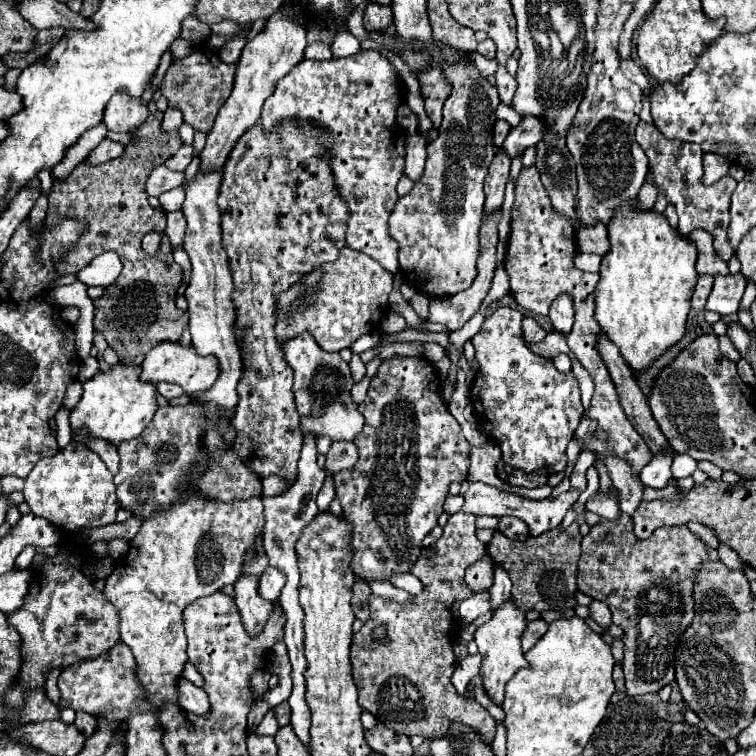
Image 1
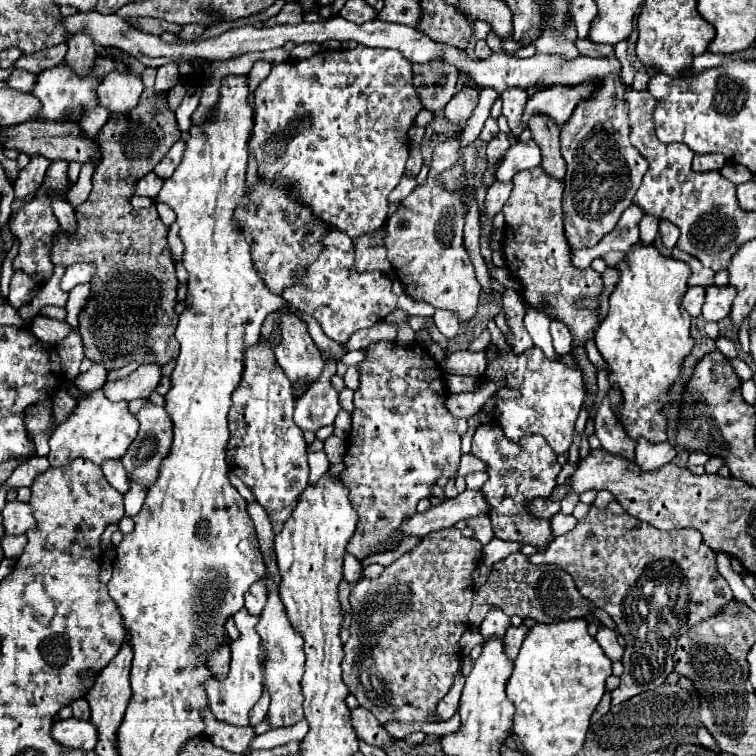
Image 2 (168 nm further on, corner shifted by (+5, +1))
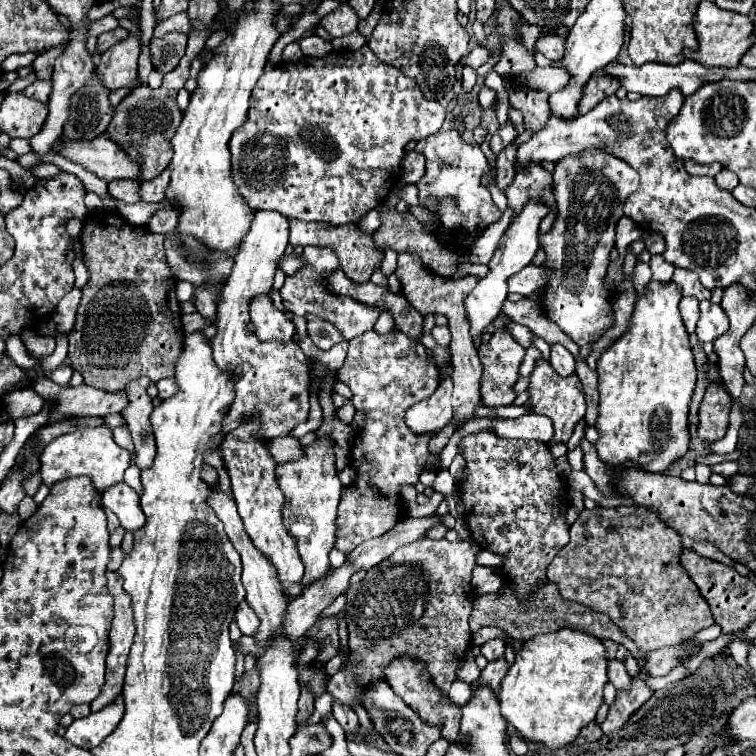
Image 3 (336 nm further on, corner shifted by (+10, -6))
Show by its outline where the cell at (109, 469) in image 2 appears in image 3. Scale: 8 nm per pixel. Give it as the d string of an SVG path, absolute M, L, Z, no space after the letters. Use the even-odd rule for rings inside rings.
M117 482L117 486L111 486L109 490L105 490L103 504L119 518L125 530L133 532L145 524L145 516L139 508L139 496L125 482Z

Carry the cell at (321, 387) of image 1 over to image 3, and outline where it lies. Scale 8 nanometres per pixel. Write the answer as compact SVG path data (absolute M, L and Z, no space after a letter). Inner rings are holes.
M267 294L253 298L251 308L251 322L255 326L255 336L261 342L289 342L295 334L295 326L293 322L289 322L281 310L277 310L273 306L273 302L269 300Z

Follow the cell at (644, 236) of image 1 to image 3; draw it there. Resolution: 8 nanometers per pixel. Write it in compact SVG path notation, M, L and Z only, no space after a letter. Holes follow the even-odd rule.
M651 280L647 292L637 296L631 314L631 326L621 334L609 348L603 350L597 362L599 374L599 418L597 432L599 440L595 444L599 458L611 466L637 466L645 472L665 472L665 468L681 458L689 446L687 432L687 412L691 394L697 380L695 360L689 346L689 334L683 326L679 314L681 288L675 282Z

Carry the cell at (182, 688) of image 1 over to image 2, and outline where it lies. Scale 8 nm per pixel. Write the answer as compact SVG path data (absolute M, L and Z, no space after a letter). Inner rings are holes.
M210 709L204 711L206 715L206 735L210 735L216 747L222 747L230 753L244 753L254 739L252 727L230 727L226 723L216 723Z

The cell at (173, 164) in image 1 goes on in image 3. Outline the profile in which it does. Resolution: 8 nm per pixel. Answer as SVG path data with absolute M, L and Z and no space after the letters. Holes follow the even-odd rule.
M171 168L163 170L153 180L141 182L141 198L145 202L161 202L165 198L165 190L167 190L167 184L169 184L169 172L171 172Z

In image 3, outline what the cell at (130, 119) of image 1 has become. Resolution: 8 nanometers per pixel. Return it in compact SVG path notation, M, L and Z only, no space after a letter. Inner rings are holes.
M129 36L127 40L111 46L105 54L101 54L99 64L95 68L95 76L103 80L107 90L137 86L137 58L139 58L139 38Z

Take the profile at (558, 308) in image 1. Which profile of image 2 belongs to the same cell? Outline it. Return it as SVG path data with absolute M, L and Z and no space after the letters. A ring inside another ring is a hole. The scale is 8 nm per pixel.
M554 319L552 325L550 325L550 333L552 333L552 341L554 341L556 353L558 355L570 353L570 349L572 349L572 335L570 335L568 327L562 321Z

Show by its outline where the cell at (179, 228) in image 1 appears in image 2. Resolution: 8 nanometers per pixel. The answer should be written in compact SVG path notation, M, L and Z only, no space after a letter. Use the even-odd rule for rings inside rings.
M174 223L174 225L170 227L170 231L168 231L168 245L170 245L170 249L172 249L174 259L180 261L180 259L182 259L182 253L184 253L184 245L182 245L182 241L180 241L180 237L178 237L178 225L176 225L176 223Z

